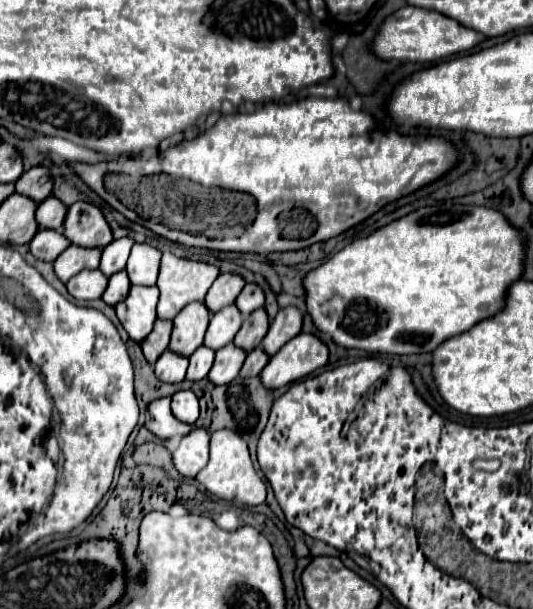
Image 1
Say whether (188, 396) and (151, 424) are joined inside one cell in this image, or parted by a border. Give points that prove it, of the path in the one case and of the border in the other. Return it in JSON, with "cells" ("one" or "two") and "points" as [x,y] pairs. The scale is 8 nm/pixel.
{"cells":"two","points":[[170,396],[172,414],[178,420],[180,420],[180,422],[185,422],[186,424],[191,424],[194,426]]}

